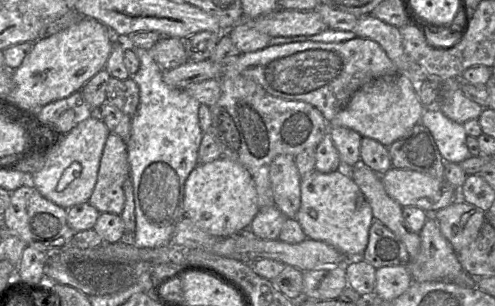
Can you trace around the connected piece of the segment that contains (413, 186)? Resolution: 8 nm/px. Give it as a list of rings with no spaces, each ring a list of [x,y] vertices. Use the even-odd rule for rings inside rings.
[[[391,167],[381,180],[387,194],[402,207],[418,207],[428,215],[459,199],[459,191],[445,180],[409,169]]]

